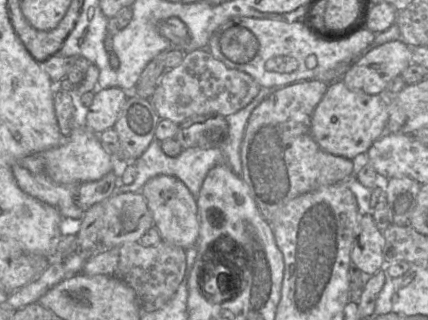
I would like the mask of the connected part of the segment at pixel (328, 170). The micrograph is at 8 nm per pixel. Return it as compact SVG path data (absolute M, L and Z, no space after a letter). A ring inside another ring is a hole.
M310 79L277 88L248 119L241 144L241 177L261 215L269 223L292 199L355 176L353 161L324 151L312 136L312 114L328 87L325 81Z

